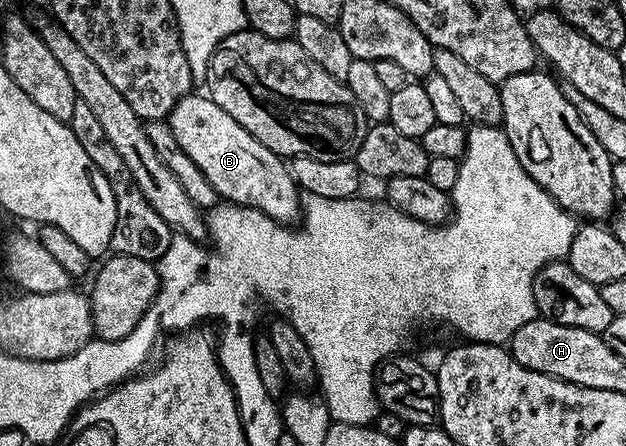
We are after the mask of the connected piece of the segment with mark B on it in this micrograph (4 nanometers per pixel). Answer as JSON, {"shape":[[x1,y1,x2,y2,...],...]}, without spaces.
{"shape":[[193,91,187,97,177,103,172,108,172,113,166,118,170,131,173,132,174,139,178,141,178,146,194,161,194,166,202,171,202,175,209,180,220,199,233,205,244,205,248,209,262,211,270,219,279,221,281,225,291,226,292,220,299,218,302,213,302,193,298,188,292,170,286,164,285,158,278,156,274,151,262,147,246,127,242,127,218,103,214,103,211,97,201,95]]}

